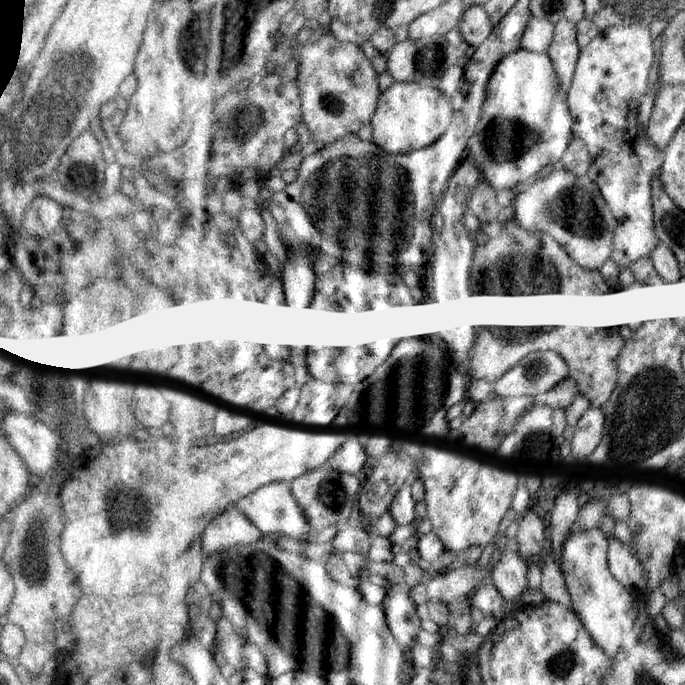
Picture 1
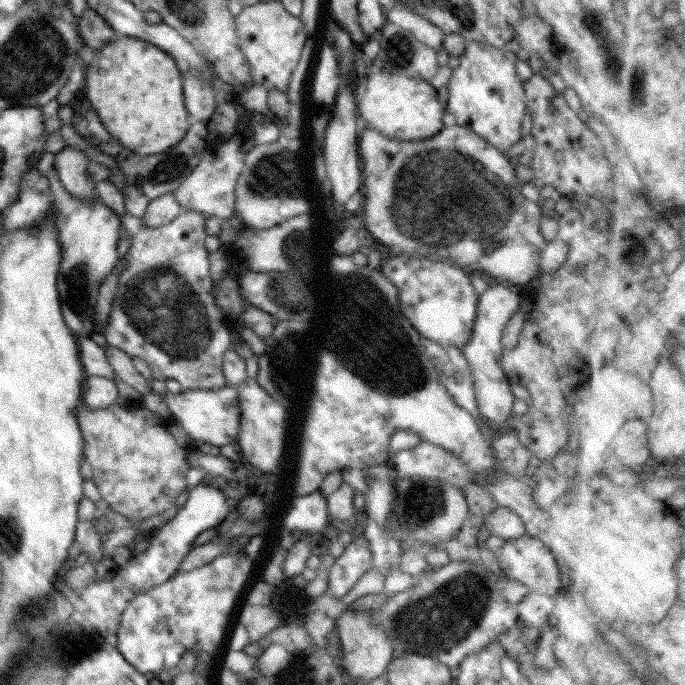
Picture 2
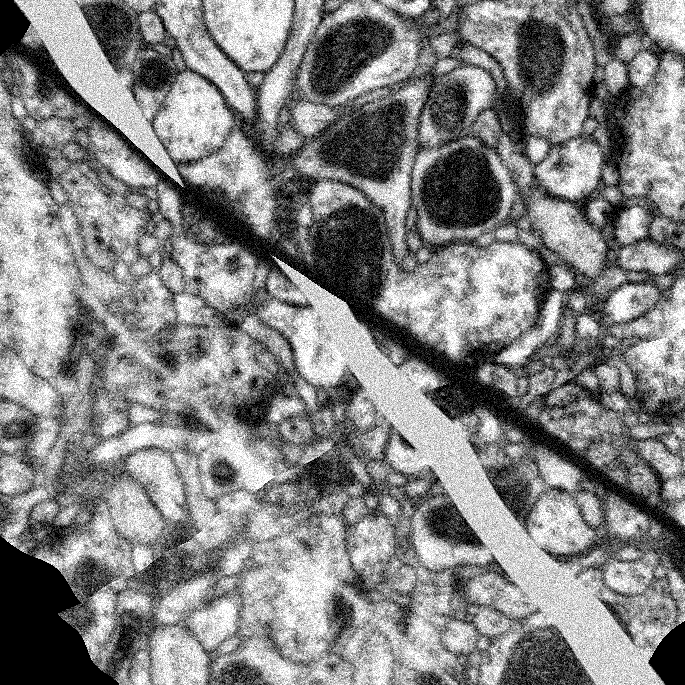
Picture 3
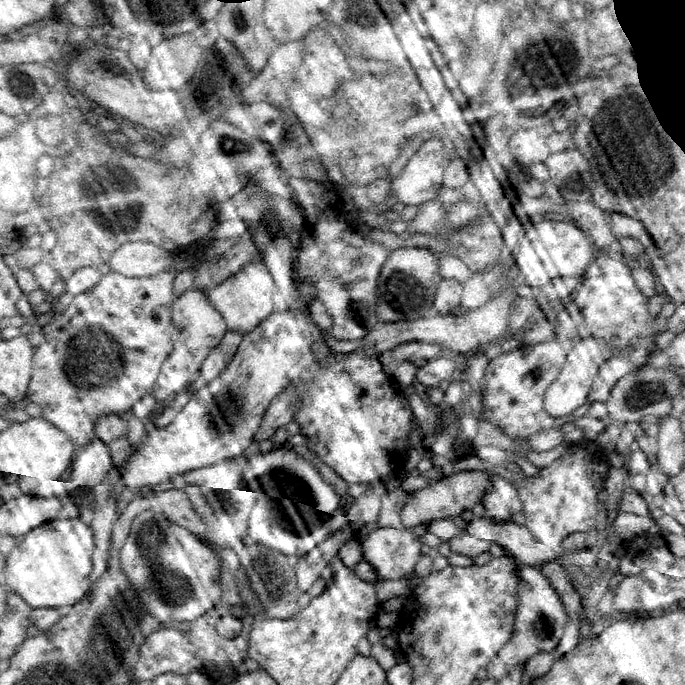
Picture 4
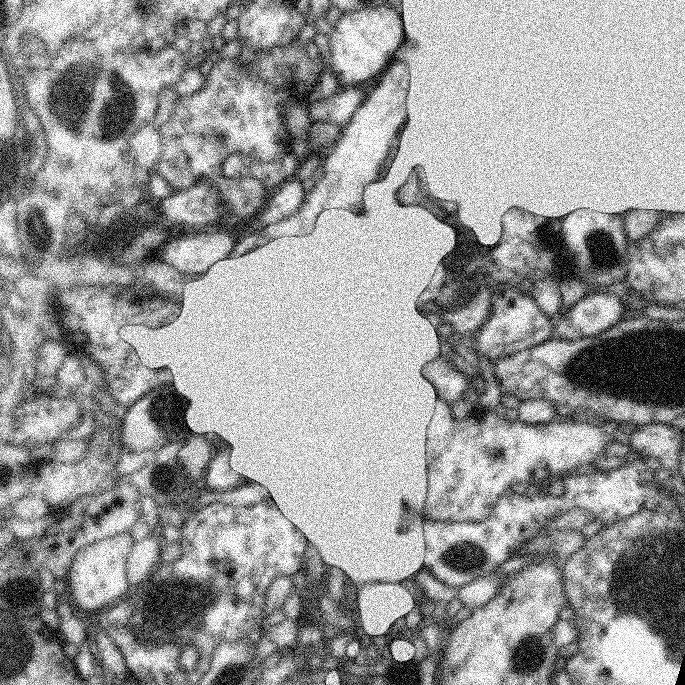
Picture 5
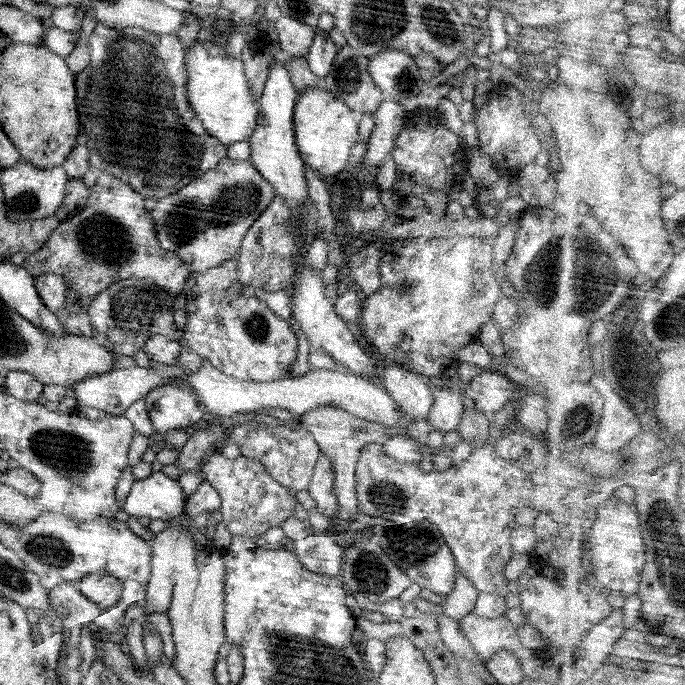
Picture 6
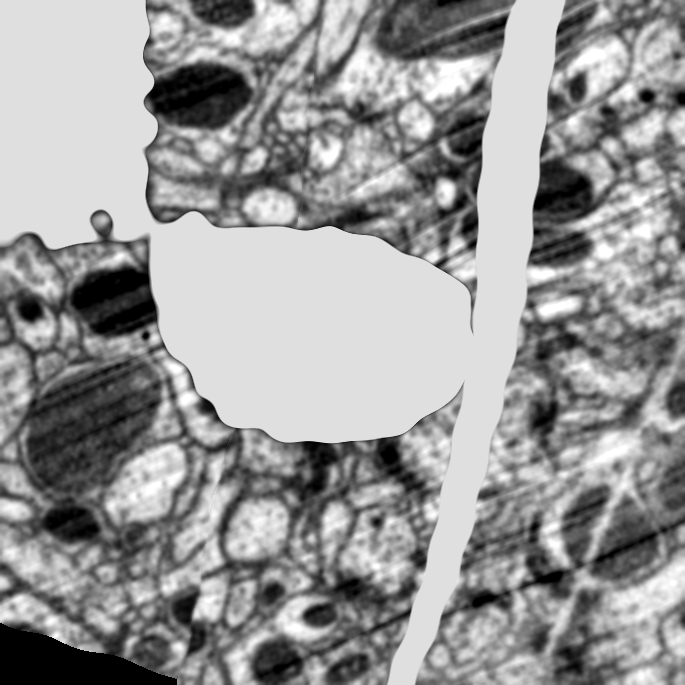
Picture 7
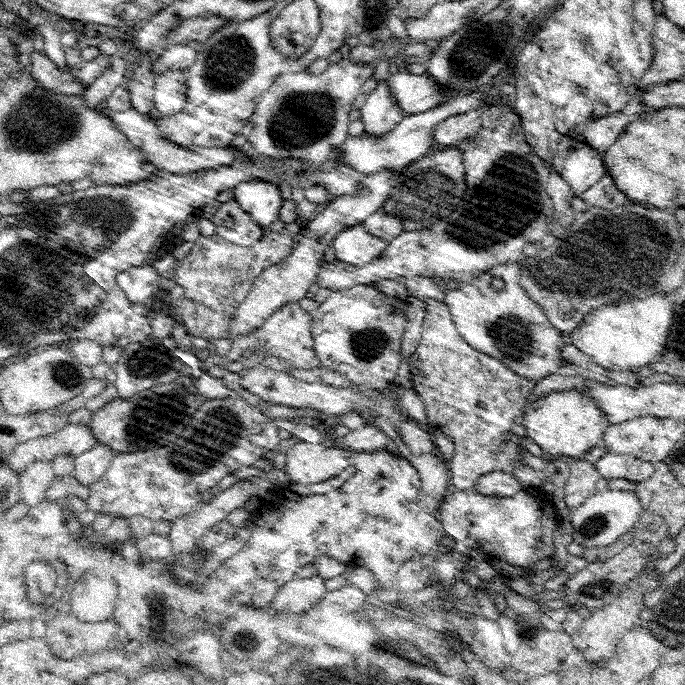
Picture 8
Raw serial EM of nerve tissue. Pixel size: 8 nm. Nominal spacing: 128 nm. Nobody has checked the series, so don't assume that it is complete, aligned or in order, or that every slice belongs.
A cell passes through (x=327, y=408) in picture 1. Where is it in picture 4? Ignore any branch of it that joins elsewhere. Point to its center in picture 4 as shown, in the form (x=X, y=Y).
(x=215, y=363)

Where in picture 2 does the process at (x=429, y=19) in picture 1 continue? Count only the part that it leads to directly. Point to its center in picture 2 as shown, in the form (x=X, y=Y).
(x=425, y=32)

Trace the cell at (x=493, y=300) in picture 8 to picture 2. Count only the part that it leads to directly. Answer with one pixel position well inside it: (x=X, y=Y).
(x=289, y=177)

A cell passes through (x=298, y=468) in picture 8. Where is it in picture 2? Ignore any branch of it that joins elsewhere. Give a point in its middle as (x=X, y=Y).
(x=494, y=401)

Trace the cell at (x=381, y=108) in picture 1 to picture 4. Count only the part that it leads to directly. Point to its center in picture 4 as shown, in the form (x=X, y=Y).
(x=30, y=455)

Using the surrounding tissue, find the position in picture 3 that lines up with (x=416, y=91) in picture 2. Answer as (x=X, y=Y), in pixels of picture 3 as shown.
(x=159, y=119)

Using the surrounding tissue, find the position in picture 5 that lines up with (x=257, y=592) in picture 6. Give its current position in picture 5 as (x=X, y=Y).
(x=273, y=540)

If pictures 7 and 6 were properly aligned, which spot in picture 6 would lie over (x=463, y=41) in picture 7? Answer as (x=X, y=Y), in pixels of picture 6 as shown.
(x=324, y=657)

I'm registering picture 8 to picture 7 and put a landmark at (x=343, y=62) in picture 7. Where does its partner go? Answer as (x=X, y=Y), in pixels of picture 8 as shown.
(x=152, y=195)

